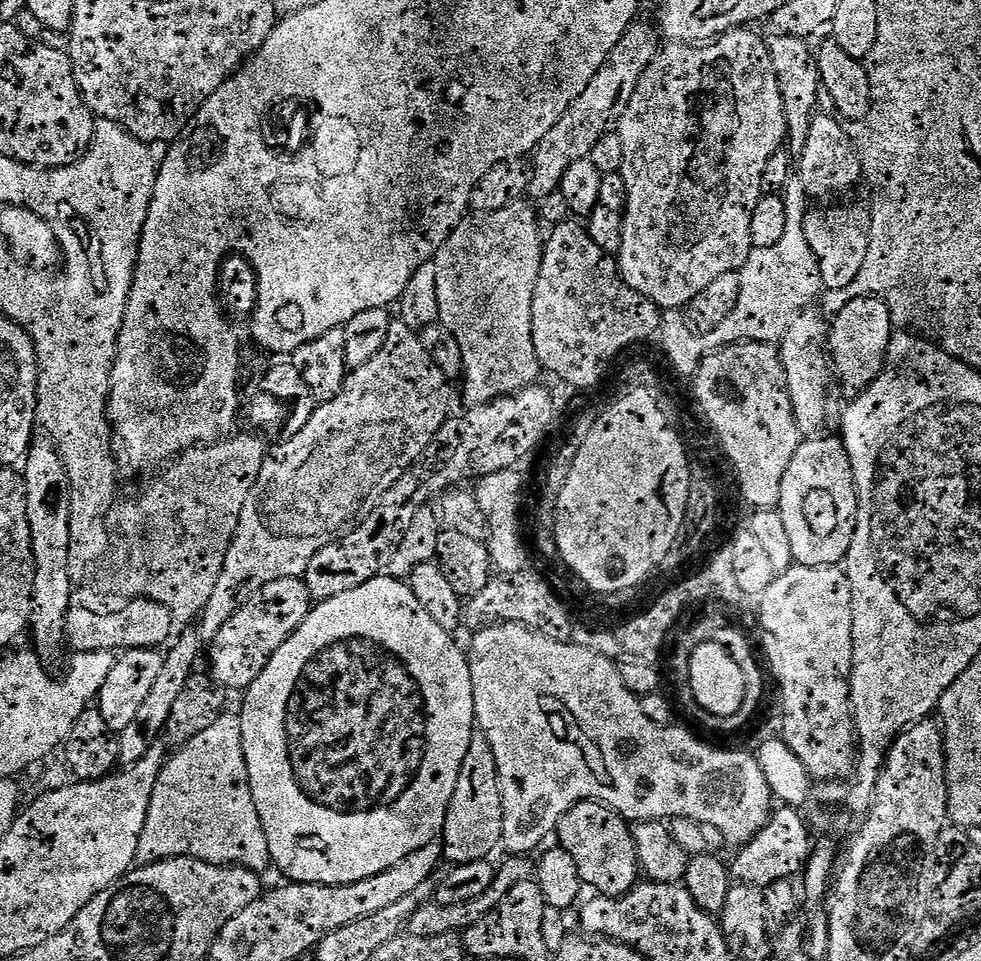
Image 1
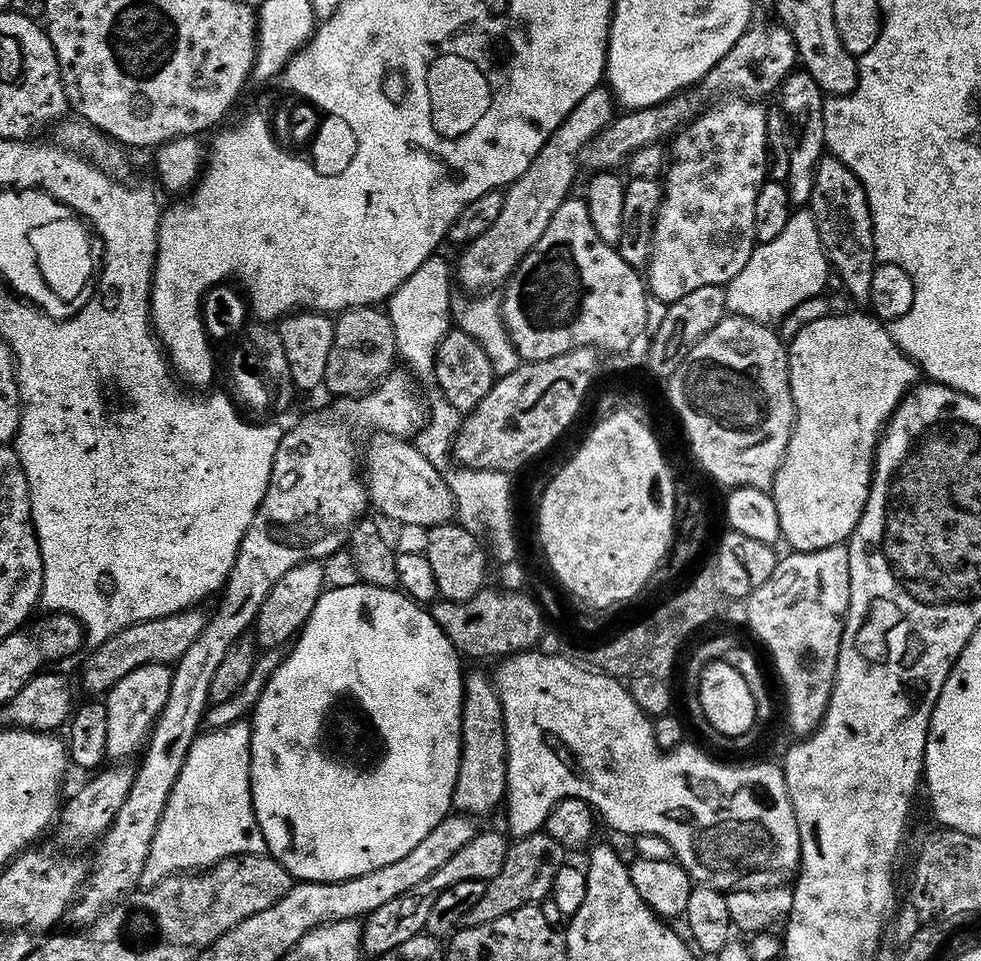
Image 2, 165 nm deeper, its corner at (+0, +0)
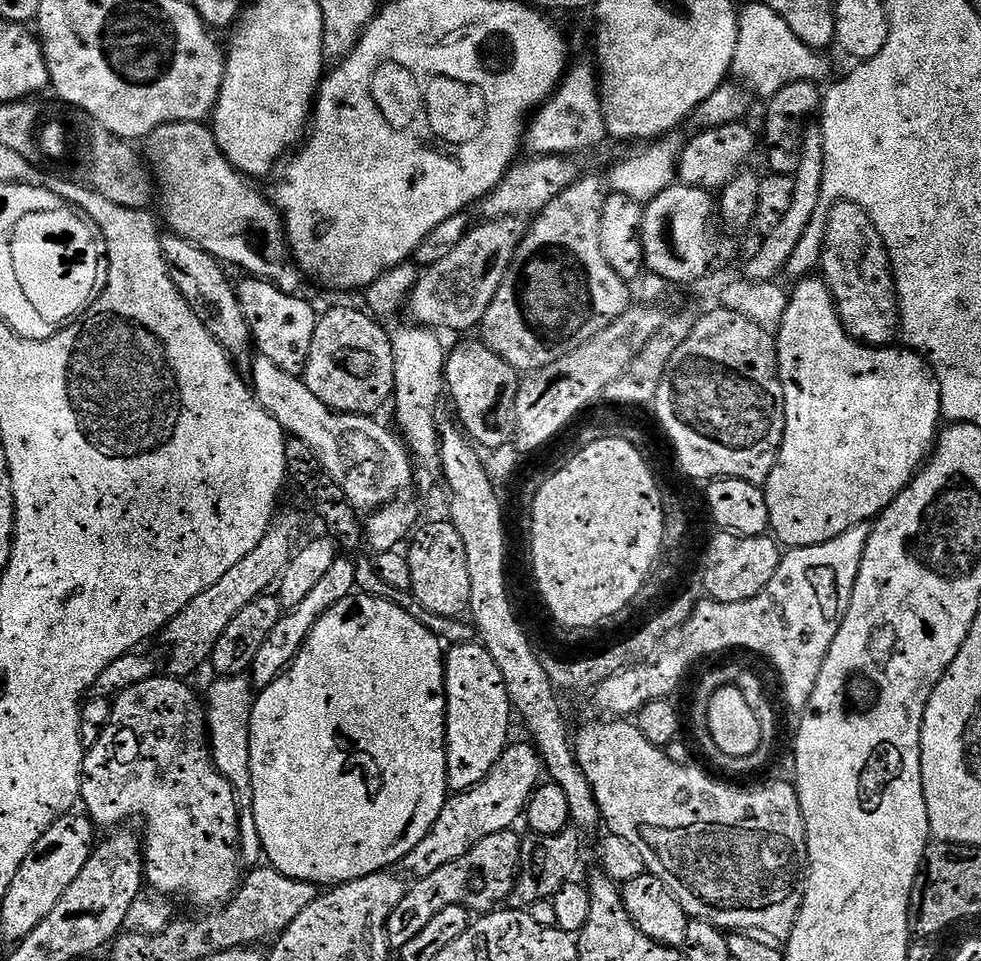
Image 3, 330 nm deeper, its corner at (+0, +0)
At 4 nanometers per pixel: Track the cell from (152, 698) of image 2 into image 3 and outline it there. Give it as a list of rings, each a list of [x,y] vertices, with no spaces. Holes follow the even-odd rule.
[[[157,674],[151,676],[146,682],[138,682],[138,686],[130,686],[130,690],[121,692],[119,696],[111,701],[112,717],[108,724],[100,732],[98,742],[87,749],[84,754],[84,765],[80,775],[80,800],[85,804],[87,815],[91,817],[97,825],[105,824],[108,830],[117,826],[124,826],[127,820],[132,820],[135,816],[144,819],[144,832],[142,831],[142,843],[144,846],[144,874],[149,885],[156,887],[157,893],[165,897],[181,896],[184,900],[189,900],[192,904],[197,904],[200,910],[215,910],[228,903],[240,889],[242,871],[242,827],[240,828],[240,808],[236,805],[236,792],[234,787],[223,774],[216,768],[216,763],[212,761],[212,749],[206,746],[200,739],[206,736],[206,708],[196,697],[194,689],[183,679],[167,674]]]

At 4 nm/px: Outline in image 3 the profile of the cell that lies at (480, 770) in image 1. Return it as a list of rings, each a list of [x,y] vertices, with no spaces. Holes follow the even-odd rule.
[[[480,642],[453,643],[447,649],[444,692],[448,695],[448,787],[472,788],[487,776],[510,743],[511,698],[497,663]]]

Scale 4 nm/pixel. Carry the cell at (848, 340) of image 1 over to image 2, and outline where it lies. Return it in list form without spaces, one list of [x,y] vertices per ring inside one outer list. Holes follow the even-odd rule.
[[[829,314],[824,319],[806,326],[788,348],[788,373],[790,374],[790,386],[792,397],[796,407],[796,428],[790,438],[790,446],[784,455],[782,466],[776,475],[774,495],[778,506],[778,518],[780,519],[780,534],[786,541],[789,549],[796,552],[817,552],[827,548],[838,548],[847,545],[856,532],[858,522],[868,505],[870,490],[872,489],[872,471],[876,468],[876,447],[880,445],[880,438],[888,427],[888,421],[898,410],[901,402],[907,398],[908,393],[917,387],[922,373],[907,354],[894,342],[891,331],[872,314],[867,316],[835,316]]]

